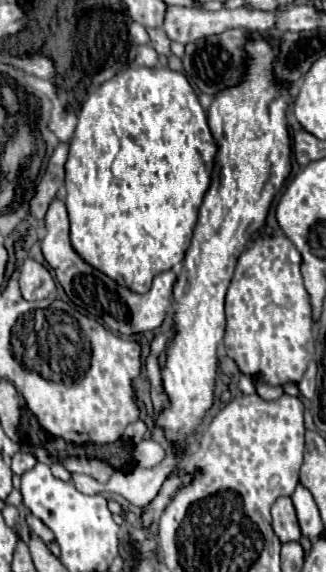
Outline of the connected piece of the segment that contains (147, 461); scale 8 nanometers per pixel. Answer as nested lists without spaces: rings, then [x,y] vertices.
[[[141,440],[135,446],[133,456],[135,456],[137,466],[141,466],[141,468],[153,468],[153,466],[157,466],[161,462],[163,448],[157,442],[153,442],[153,440]]]

